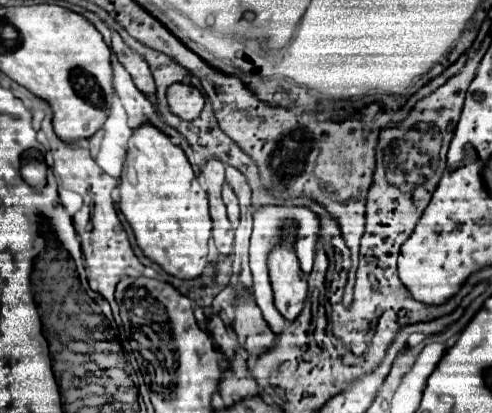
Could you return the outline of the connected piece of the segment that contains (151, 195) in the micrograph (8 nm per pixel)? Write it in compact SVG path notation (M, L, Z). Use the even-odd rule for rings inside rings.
M153 123L133 129L123 173L119 177L119 209L129 221L137 245L169 275L193 279L205 271L207 239L211 237L211 217L207 195L201 189L183 149L159 131Z

